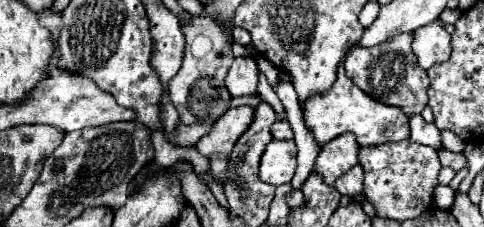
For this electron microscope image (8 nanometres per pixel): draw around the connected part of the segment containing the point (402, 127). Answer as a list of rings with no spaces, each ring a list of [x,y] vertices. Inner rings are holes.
[[[338,68],[336,84],[328,92],[308,98],[302,110],[304,110],[304,122],[314,132],[314,138],[318,144],[326,144],[344,132],[356,134],[356,140],[360,146],[400,142],[410,136],[408,116],[396,106],[388,106],[388,104],[368,98],[356,84],[352,84],[344,76],[342,68]]]

